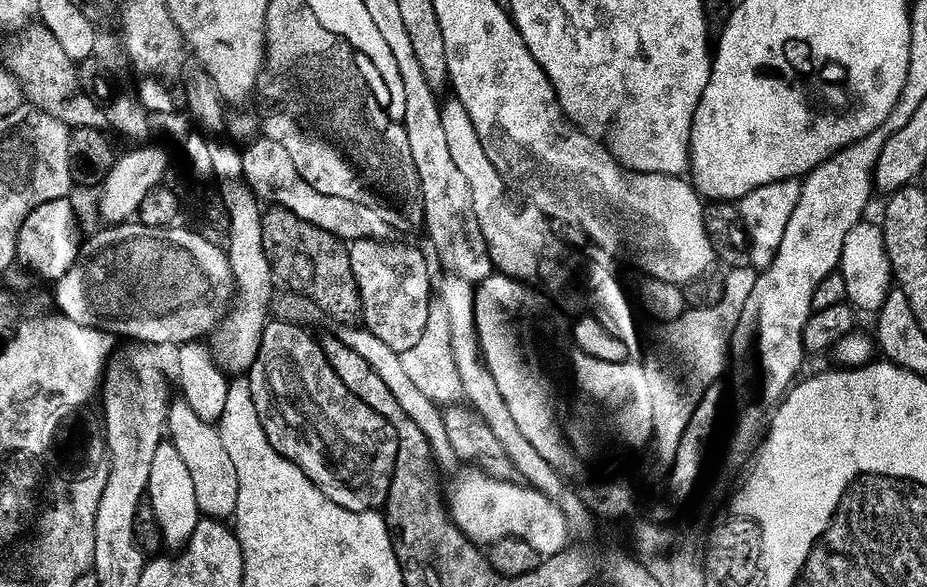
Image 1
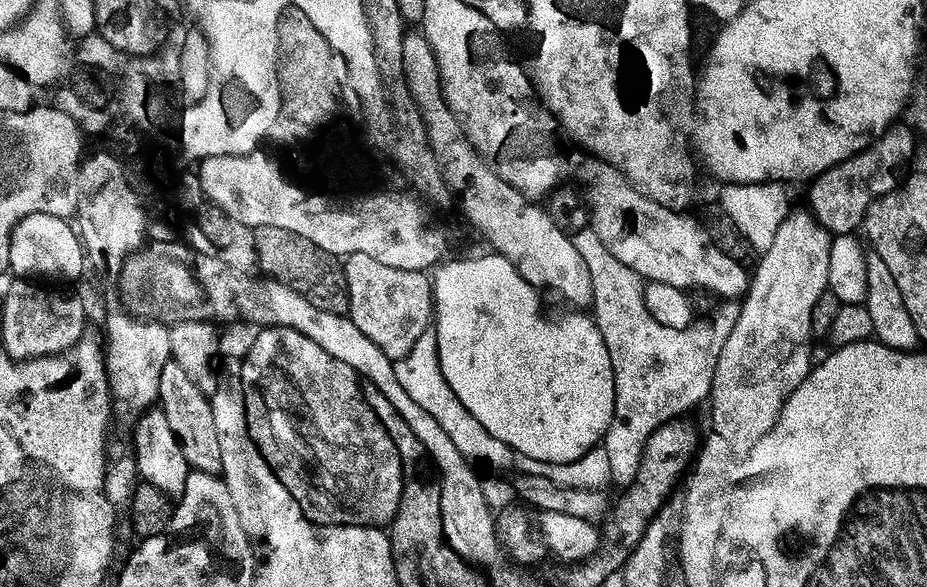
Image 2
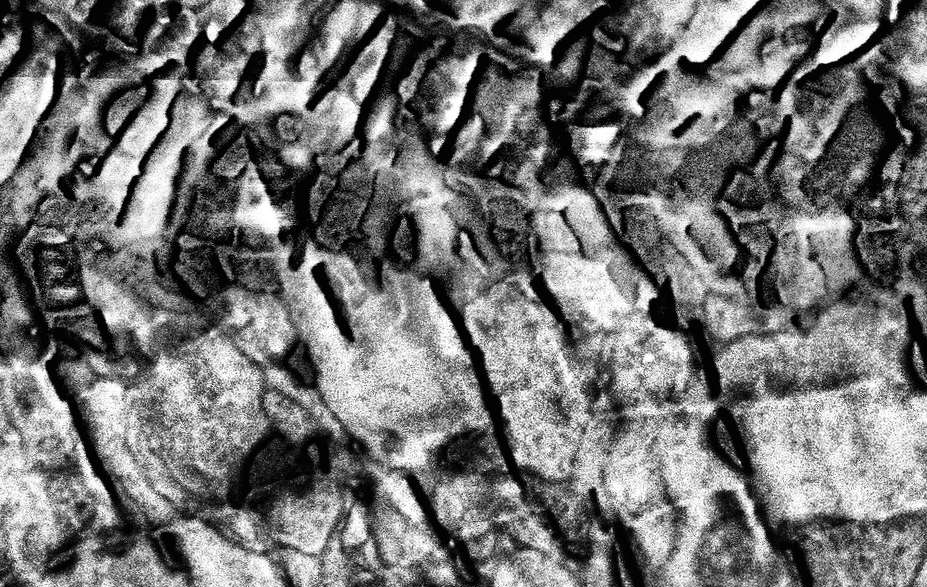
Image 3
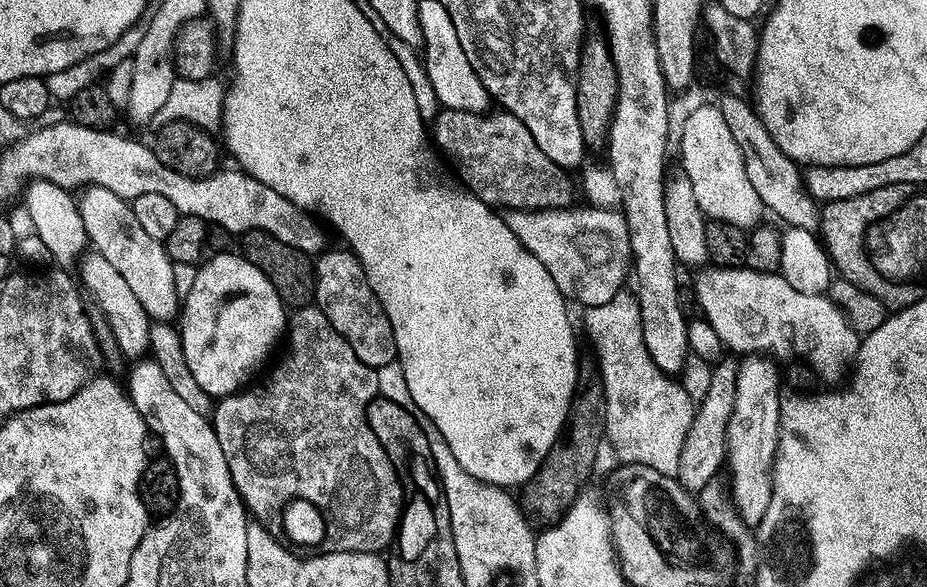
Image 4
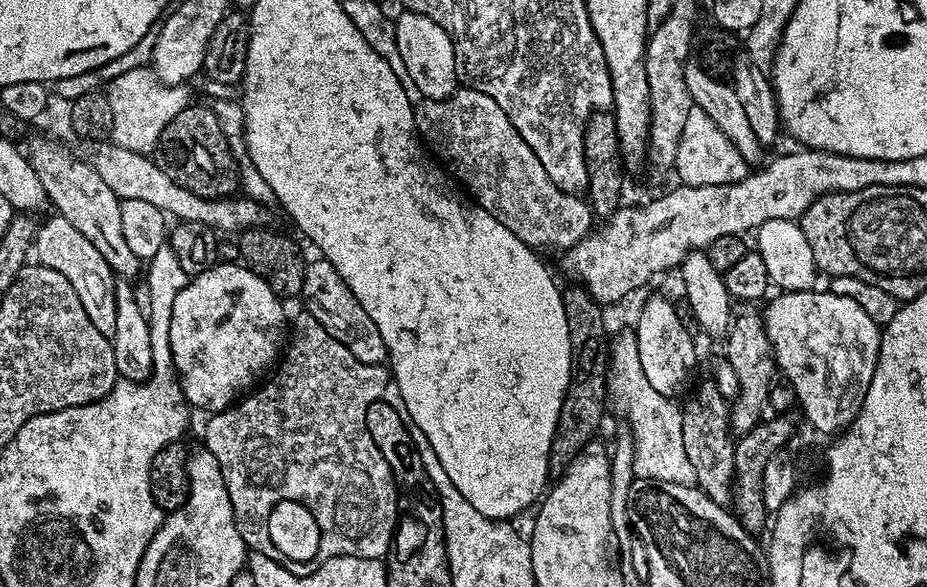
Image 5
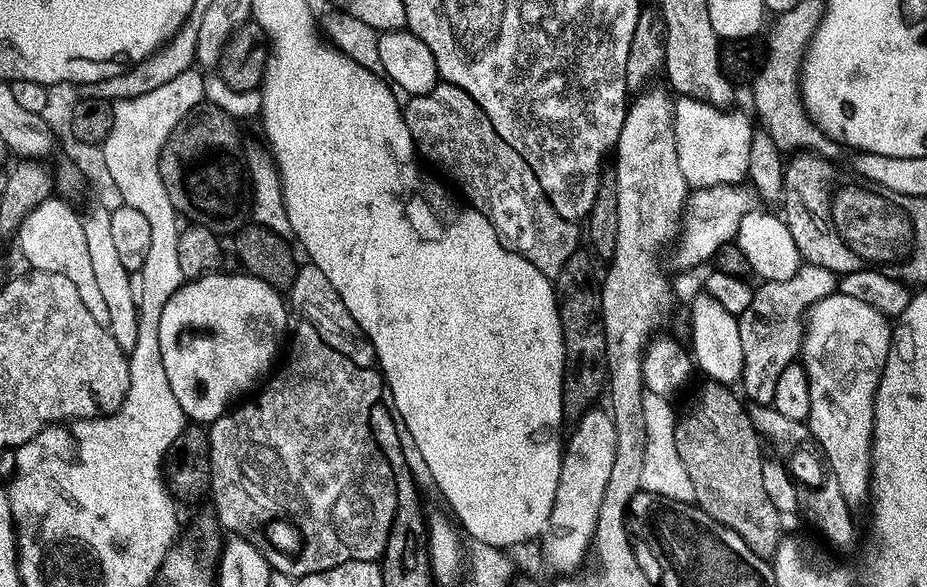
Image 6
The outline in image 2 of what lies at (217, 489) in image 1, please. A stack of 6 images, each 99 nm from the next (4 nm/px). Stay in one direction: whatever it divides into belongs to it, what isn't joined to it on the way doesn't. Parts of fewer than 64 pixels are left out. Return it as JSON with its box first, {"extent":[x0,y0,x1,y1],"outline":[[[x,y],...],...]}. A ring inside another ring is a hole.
{"extent":[158,359,222,474],"outline":[[[169,359],[162,366],[158,385],[158,407],[166,414],[166,422],[170,422],[170,430],[174,430],[174,438],[178,438],[178,446],[186,458],[189,469],[198,472],[216,474],[222,466],[222,452],[218,450],[218,432],[214,430],[211,399],[190,382],[182,366]]]}

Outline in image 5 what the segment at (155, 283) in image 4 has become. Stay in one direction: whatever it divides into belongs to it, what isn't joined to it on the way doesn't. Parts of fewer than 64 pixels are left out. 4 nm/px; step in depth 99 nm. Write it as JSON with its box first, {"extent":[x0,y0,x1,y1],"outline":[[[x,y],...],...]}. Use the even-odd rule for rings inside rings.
{"extent":[26,135,142,278],"outline":[[[47,135],[32,136],[28,140],[26,155],[34,174],[38,174],[38,182],[42,182],[42,190],[46,190],[49,205],[62,217],[78,234],[82,234],[95,246],[98,254],[106,258],[113,273],[120,278],[133,278],[141,275],[142,261],[127,246],[127,240],[122,234],[121,199],[102,182],[95,168],[87,159],[79,160],[59,139]]]}

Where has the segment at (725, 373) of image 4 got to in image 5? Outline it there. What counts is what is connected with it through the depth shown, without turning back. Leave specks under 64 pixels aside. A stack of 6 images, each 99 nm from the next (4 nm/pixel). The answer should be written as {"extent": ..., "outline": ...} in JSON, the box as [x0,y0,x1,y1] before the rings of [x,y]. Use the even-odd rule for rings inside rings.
{"extent":[724,312,776,437],"outline":[[[748,312],[733,319],[727,333],[724,355],[732,364],[739,380],[739,395],[731,403],[731,431],[742,437],[750,432],[762,420],[763,410],[766,410],[774,374],[776,375],[775,357],[768,336],[765,334],[763,317],[758,313]]]}

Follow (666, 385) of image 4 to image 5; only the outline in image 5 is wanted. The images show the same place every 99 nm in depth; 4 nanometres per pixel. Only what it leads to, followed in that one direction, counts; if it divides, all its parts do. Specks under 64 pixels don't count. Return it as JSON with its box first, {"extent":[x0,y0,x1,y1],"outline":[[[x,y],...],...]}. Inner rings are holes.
{"extent":[610,331,696,484],"outline":[[[635,331],[620,332],[610,340],[610,396],[624,404],[628,415],[627,427],[634,438],[634,466],[632,474],[638,480],[661,480],[679,484],[696,484],[694,466],[690,464],[683,445],[683,414],[679,403],[671,396],[663,396],[646,380],[639,362]]]}

